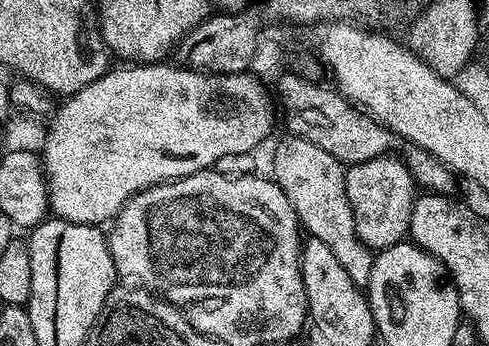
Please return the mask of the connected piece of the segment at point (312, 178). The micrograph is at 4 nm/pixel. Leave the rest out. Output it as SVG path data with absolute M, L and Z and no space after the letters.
M288 134L286 138L275 147L270 174L285 197L289 197L289 205L293 205L297 213L300 228L310 238L325 241L325 245L333 249L333 257L341 261L345 273L349 273L349 281L356 283L360 289L366 288L376 252L357 237L353 211L349 209L349 197L345 193L344 164L325 153L325 149L317 149L313 141L305 141L293 134Z

